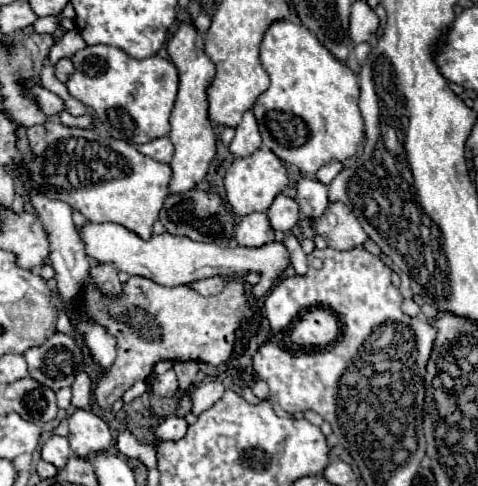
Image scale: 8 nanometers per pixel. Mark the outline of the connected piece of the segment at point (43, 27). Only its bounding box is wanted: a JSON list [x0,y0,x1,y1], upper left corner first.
[34,16,60,34]

